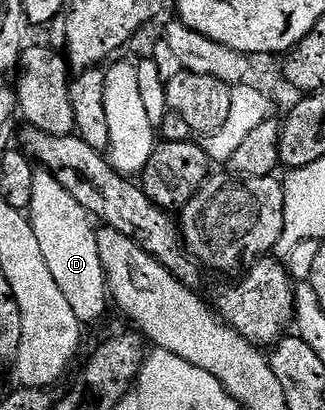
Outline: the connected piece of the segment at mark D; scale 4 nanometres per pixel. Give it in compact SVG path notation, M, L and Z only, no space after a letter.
M38 170L32 182L28 215L32 230L36 230L36 242L40 242L44 262L48 262L52 278L56 278L56 286L60 286L76 318L83 325L90 326L93 320L105 314L106 304L108 308L106 271L100 262L98 234L90 213L80 206L80 202L76 202L76 198L72 198L72 194L68 194L68 190L64 190L64 186L60 186L60 182L56 182L52 173Z

